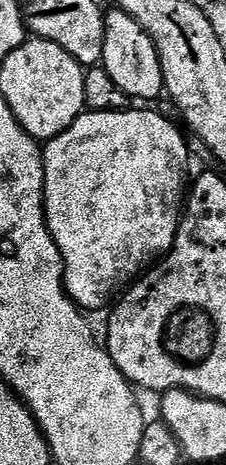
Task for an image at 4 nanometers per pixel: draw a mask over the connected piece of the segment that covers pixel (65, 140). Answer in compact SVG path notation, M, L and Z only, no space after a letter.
M141 108L145 110L133 109L83 112L59 136L48 139L43 146L43 157L45 159L45 219L47 220L47 228L61 253L63 268L65 269L65 290L69 294L69 299L85 312L101 310L105 305L108 307L122 287L132 283L142 271L152 267L158 259L168 254L173 248L173 241L177 238L177 230L181 227L183 195L187 190L185 165L189 162L189 146L185 143L184 136L163 115L156 114L153 108Z

